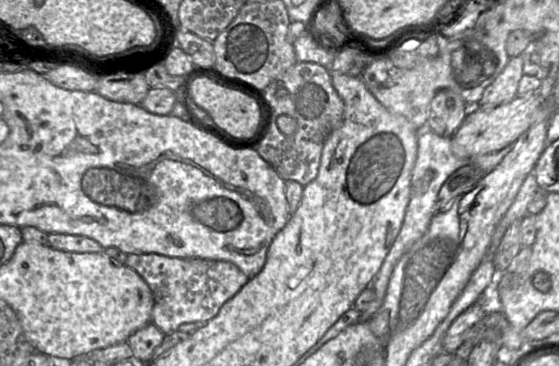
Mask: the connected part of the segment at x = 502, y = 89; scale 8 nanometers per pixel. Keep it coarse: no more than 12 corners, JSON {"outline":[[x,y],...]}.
{"outline":[[510,58],[478,104],[493,108],[518,95],[523,58]]}

